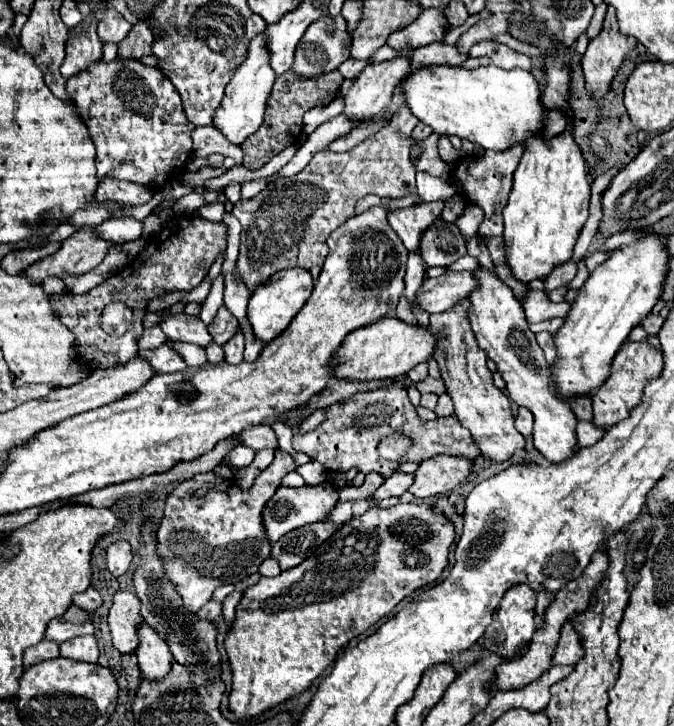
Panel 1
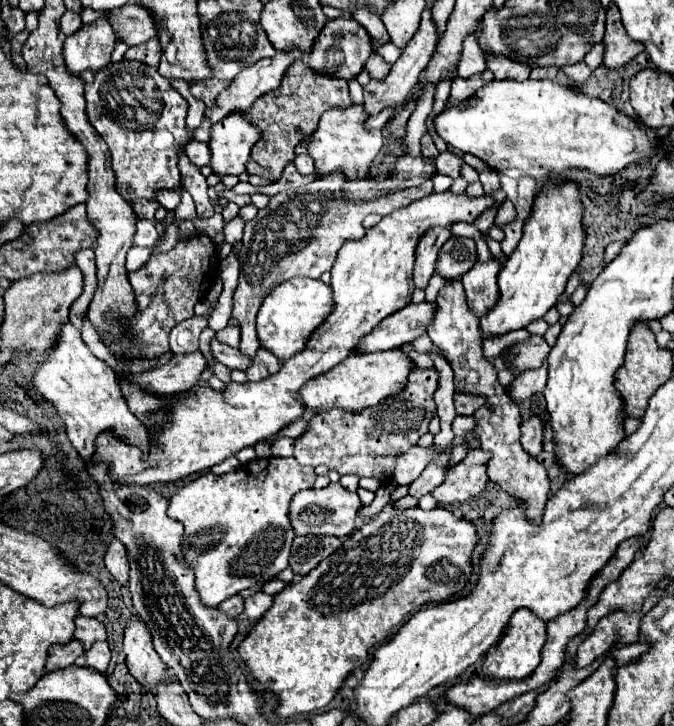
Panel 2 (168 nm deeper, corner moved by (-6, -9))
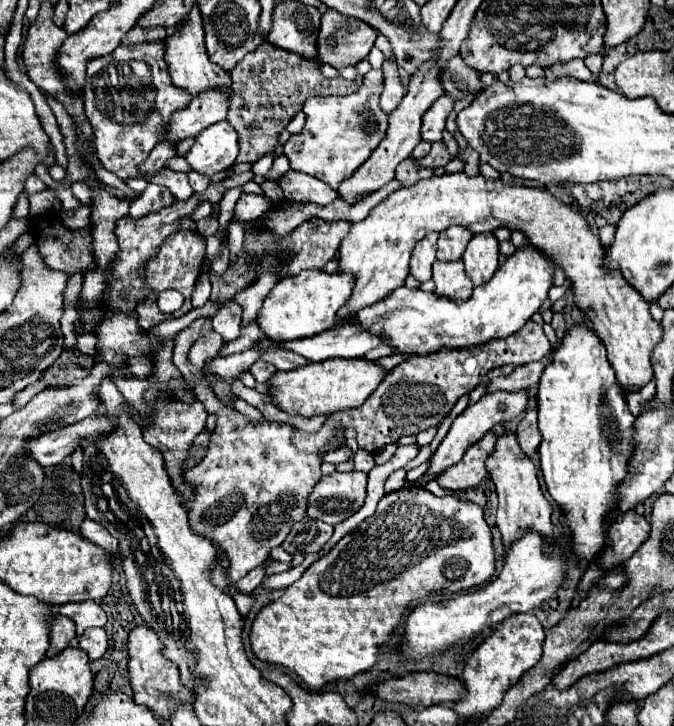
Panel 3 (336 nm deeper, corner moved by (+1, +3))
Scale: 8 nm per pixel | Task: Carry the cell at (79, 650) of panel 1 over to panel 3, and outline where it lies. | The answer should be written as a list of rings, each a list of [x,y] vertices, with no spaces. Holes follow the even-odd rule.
[[[87,628],[81,636],[71,640],[71,646],[85,650],[91,660],[97,660],[105,654],[105,650],[109,646],[107,632],[105,632],[105,628]]]

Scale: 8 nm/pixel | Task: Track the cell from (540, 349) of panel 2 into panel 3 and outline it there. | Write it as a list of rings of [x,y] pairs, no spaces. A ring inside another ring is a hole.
[[[529,320],[521,330],[515,332],[515,336],[507,336],[507,340],[491,340],[491,344],[483,344],[483,348],[463,348],[463,352],[435,352],[431,356],[407,358],[387,372],[383,382],[365,400],[363,406],[331,414],[325,426],[315,434],[295,430],[295,446],[303,448],[305,452],[315,452],[315,448],[323,448],[333,442],[333,428],[343,424],[345,428],[353,426],[357,430],[357,442],[361,448],[377,454],[385,444],[399,440],[399,436],[415,436],[421,430],[439,426],[443,418],[453,410],[453,404],[463,394],[475,390],[483,376],[493,368],[501,368],[505,364],[529,364],[541,360],[549,352],[551,344],[543,334],[542,326]]]

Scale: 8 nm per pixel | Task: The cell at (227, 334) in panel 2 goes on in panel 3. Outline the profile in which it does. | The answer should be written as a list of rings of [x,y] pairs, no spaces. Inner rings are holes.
[[[237,302],[225,304],[219,308],[219,312],[211,318],[213,320],[213,330],[219,332],[227,342],[239,338],[239,326],[241,326],[241,316],[243,308]]]

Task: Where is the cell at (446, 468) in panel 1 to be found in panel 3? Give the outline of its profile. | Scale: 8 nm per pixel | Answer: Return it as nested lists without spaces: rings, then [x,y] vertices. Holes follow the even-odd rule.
[[[487,432],[487,436],[483,440],[479,440],[479,444],[473,444],[463,460],[451,468],[447,468],[437,482],[447,488],[447,490],[467,490],[477,486],[485,476],[487,476],[487,468],[485,468],[485,460],[491,456],[491,452],[495,450],[495,442],[497,442],[497,434],[495,432]]]

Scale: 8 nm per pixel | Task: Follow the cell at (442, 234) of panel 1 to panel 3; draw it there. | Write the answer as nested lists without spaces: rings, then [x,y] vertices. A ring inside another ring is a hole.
[[[451,226],[447,232],[441,232],[437,260],[443,260],[443,262],[459,260],[471,238],[473,238],[473,234],[467,232],[465,228],[459,228],[459,226]]]

